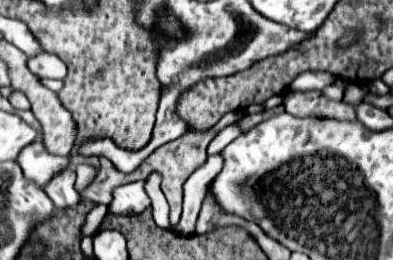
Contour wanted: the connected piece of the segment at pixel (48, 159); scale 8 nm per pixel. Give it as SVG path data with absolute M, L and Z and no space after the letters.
M36 141L34 145L28 145L28 149L24 149L18 155L18 165L22 167L26 179L34 181L38 187L44 187L58 173L72 167L72 161L70 157L58 157L48 153L42 141Z

